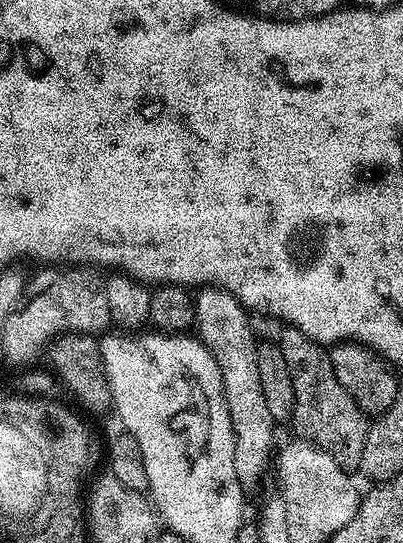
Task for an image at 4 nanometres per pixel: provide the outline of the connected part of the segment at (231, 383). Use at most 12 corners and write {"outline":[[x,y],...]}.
{"outline":[[225,288],[195,293],[195,335],[222,370],[234,468],[269,467],[274,421],[250,312]]}

